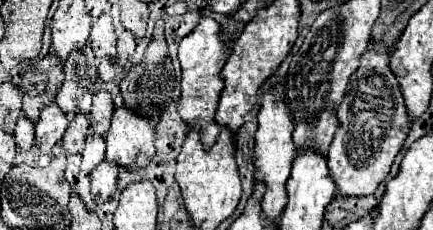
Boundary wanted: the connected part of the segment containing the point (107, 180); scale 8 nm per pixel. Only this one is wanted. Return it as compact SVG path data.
M103 159L93 171L91 171L91 193L95 195L97 203L105 203L109 197L113 197L117 187L117 163Z

